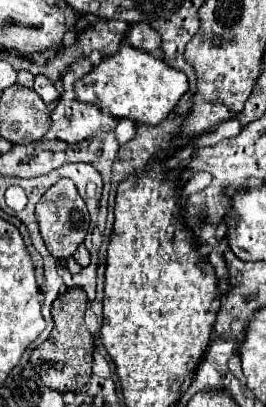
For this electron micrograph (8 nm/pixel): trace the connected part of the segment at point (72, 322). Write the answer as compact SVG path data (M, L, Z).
M71 287L63 295L59 295L51 305L53 315L53 331L49 339L31 351L31 365L41 381L59 391L79 391L89 383L91 377L91 361L93 361L93 341L89 329L85 325L85 309L87 309L87 295L81 287Z

